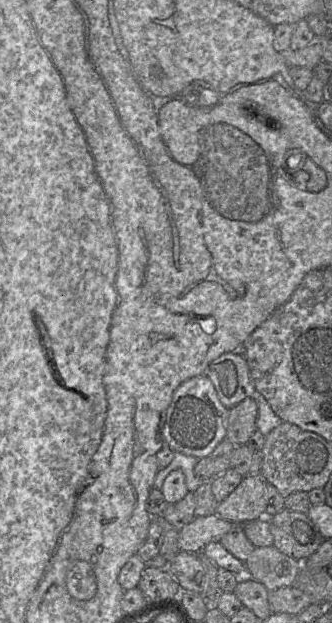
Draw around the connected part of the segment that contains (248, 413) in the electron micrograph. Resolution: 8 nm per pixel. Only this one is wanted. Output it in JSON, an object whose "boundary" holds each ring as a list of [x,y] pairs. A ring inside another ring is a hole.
{"boundary":[[[252,397],[229,410],[226,439],[234,446],[245,445],[257,430],[257,404]]]}

